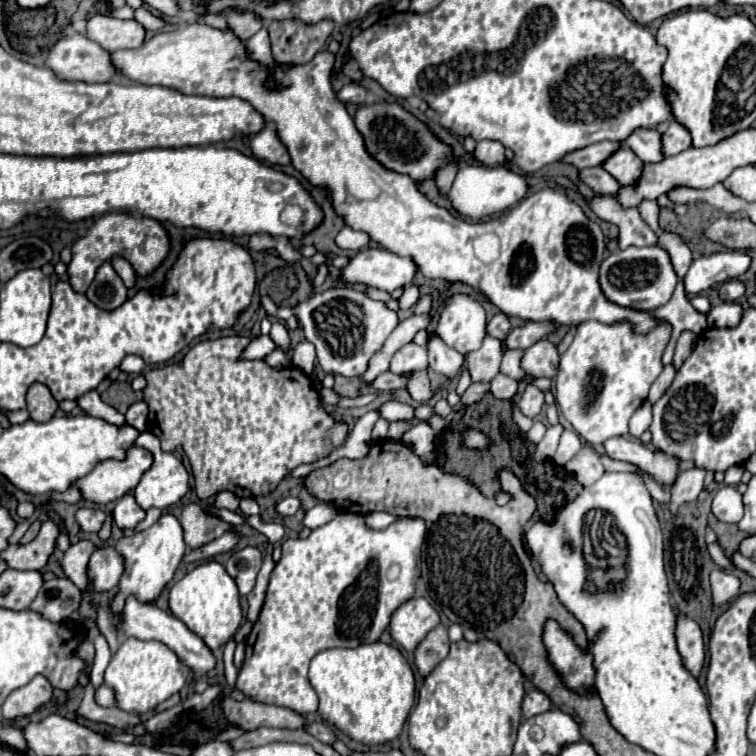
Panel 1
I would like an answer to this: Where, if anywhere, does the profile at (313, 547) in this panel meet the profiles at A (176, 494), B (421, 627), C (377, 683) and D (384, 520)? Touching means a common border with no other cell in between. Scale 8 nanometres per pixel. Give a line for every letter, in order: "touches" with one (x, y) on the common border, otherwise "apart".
A: apart
B: touches (396, 608)
C: touches (321, 651)
D: touches (377, 529)

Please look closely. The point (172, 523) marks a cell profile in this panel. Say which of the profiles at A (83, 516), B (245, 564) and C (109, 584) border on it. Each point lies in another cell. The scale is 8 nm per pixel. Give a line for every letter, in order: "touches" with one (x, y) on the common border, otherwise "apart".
A: apart
B: apart
C: touches (124, 567)

